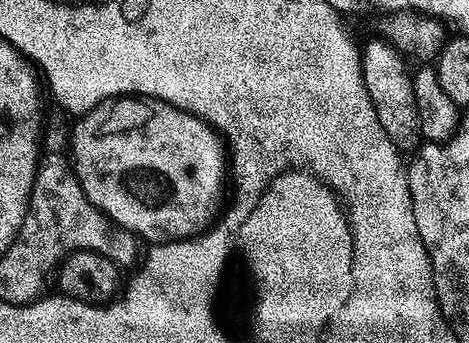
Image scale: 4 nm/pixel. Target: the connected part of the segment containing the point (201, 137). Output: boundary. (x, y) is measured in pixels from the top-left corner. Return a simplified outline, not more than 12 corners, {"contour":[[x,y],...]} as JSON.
{"contour":[[161,99],[70,127],[82,193],[149,244],[221,210],[226,147]]}

